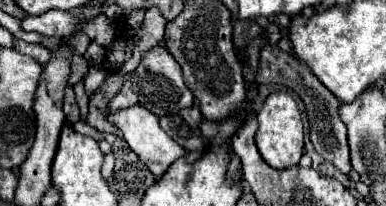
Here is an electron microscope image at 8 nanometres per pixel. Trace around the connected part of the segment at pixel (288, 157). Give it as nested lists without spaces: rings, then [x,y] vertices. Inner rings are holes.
[[[274,92],[266,98],[260,112],[256,114],[258,120],[258,132],[256,132],[256,146],[262,154],[262,158],[272,168],[288,168],[300,162],[300,156],[304,152],[304,132],[302,132],[302,118],[298,112],[296,102],[286,92]]]

